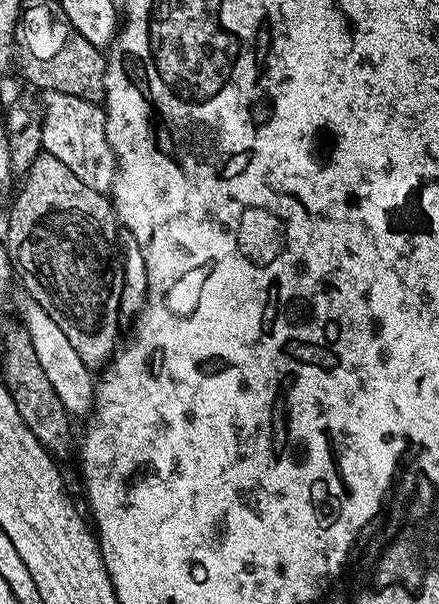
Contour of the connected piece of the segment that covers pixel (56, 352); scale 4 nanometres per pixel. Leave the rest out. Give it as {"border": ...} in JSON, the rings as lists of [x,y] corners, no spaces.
{"border":[[[25,295],[22,298],[19,303],[21,311],[19,319],[29,333],[33,351],[36,352],[40,366],[44,368],[45,375],[48,376],[49,383],[53,386],[53,391],[57,392],[61,403],[65,404],[68,413],[73,417],[78,417],[78,415],[81,415],[81,417],[88,416],[94,408],[96,386],[94,374],[87,365],[81,362],[80,355],[69,342],[69,337],[65,335],[65,331],[62,331],[53,319],[50,319],[49,313],[31,296]]]}

